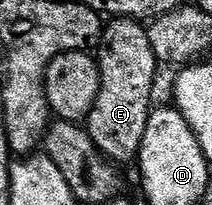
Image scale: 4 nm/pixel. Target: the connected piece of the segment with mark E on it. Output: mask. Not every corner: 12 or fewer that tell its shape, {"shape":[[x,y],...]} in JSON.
{"shape":[[134,17],[103,26],[90,140],[139,158],[160,64]]}

